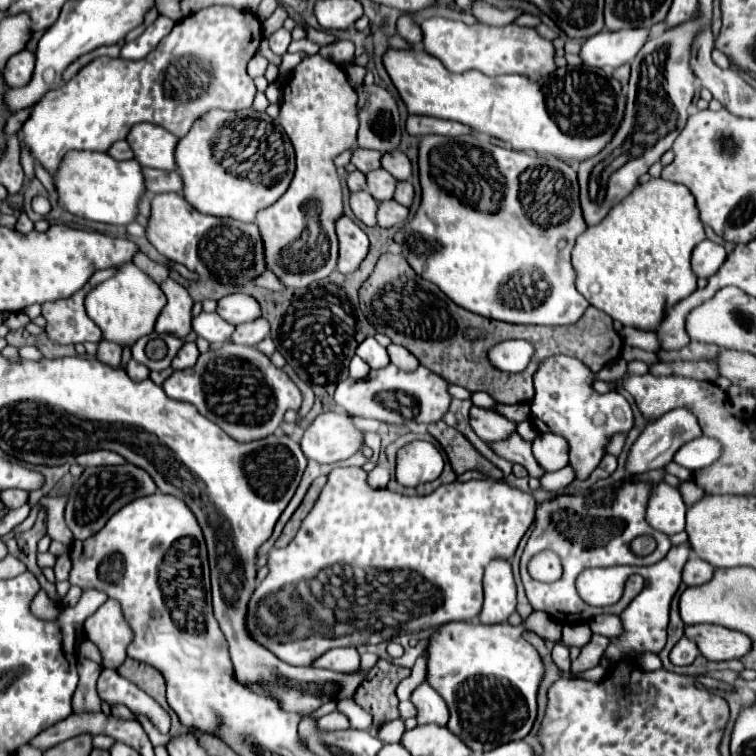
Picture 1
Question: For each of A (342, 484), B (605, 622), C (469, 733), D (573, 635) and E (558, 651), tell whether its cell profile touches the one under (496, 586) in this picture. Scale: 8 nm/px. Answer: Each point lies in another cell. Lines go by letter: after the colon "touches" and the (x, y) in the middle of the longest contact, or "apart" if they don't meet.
A: touches (483, 584)
B: apart
C: touches (490, 623)
D: apart
E: apart

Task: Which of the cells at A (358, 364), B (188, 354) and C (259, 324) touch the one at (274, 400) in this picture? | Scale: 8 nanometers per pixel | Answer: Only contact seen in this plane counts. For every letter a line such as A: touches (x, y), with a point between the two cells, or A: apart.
A: apart
B: touches (190, 367)
C: touches (242, 344)

